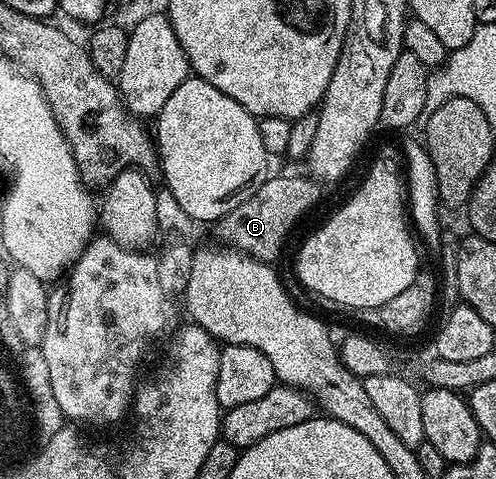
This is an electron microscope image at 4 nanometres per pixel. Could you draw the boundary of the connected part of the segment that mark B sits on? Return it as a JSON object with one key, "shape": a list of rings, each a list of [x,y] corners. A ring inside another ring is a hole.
{"shape":[[[308,175],[272,176],[262,180],[260,186],[238,208],[222,216],[219,221],[221,236],[225,239],[222,241],[228,247],[266,262],[273,262],[280,254],[289,231],[296,226],[297,219],[320,198],[322,188],[316,179]]]}

